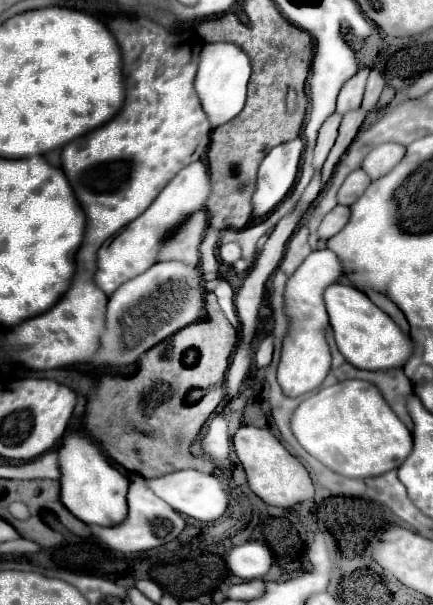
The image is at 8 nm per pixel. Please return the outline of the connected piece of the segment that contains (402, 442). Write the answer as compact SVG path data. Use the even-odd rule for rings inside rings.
M343 380L305 398L293 412L291 430L313 458L347 478L369 478L395 470L413 448L411 432L387 406L377 386L365 380Z

